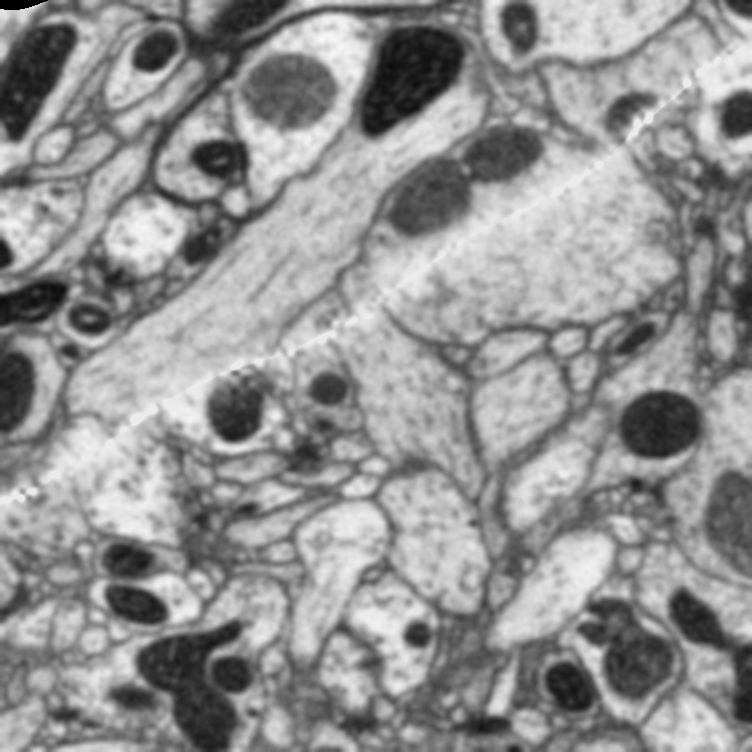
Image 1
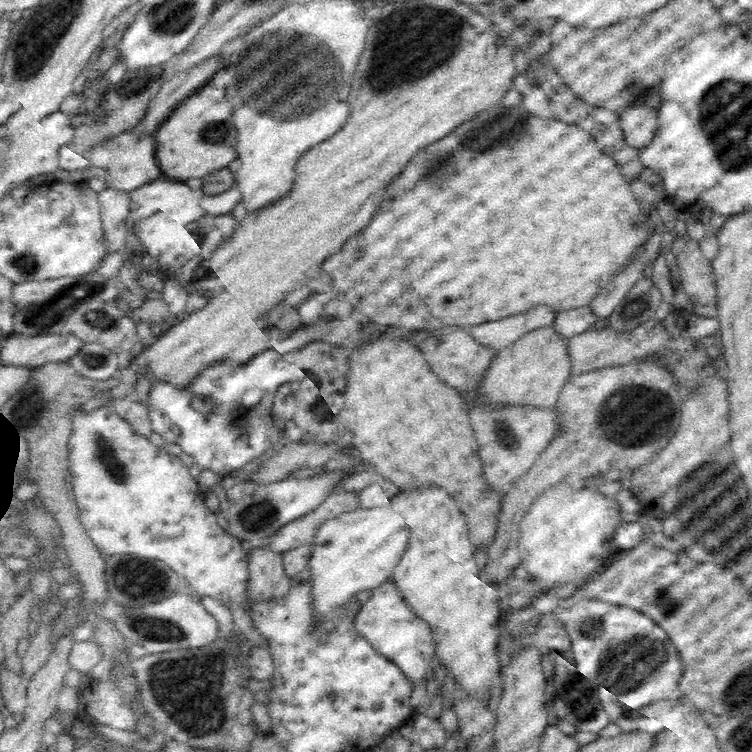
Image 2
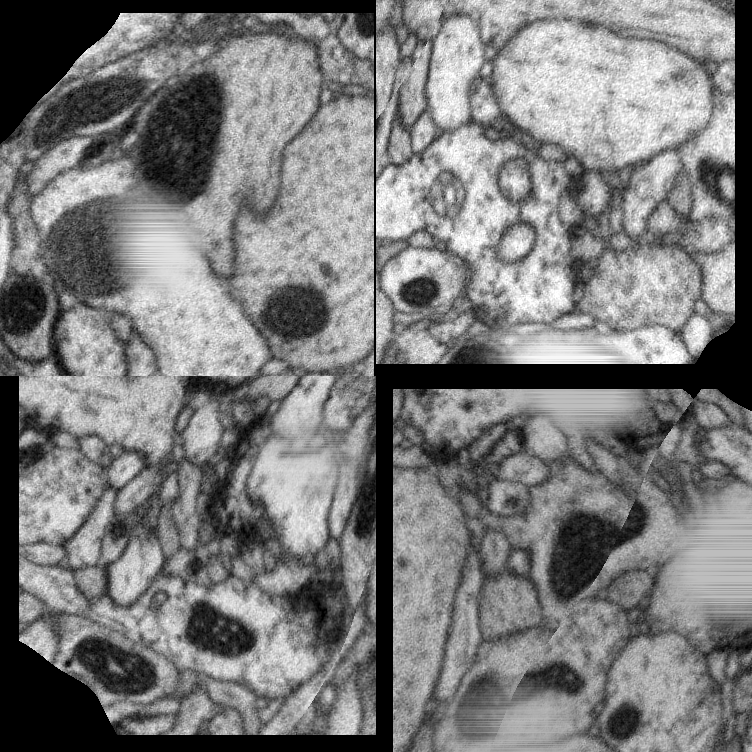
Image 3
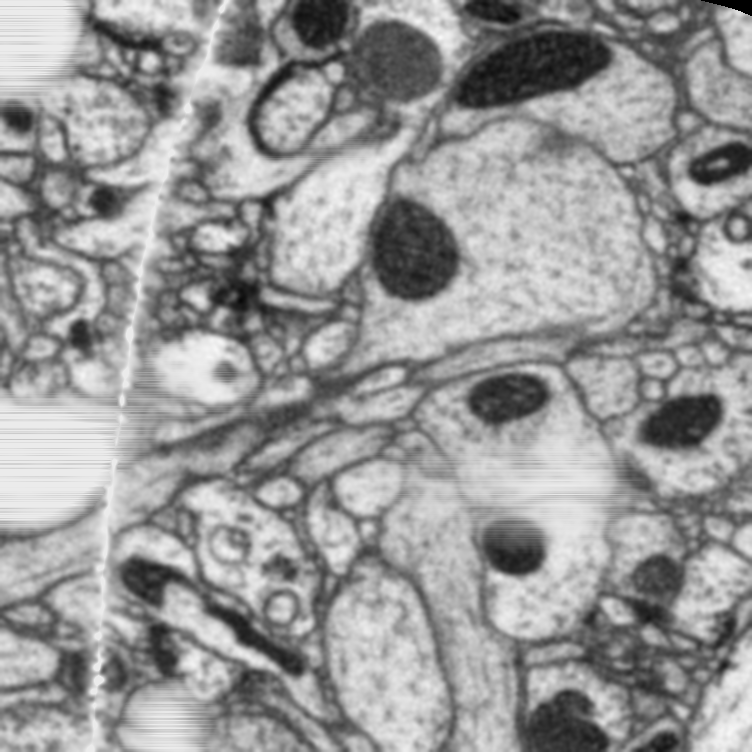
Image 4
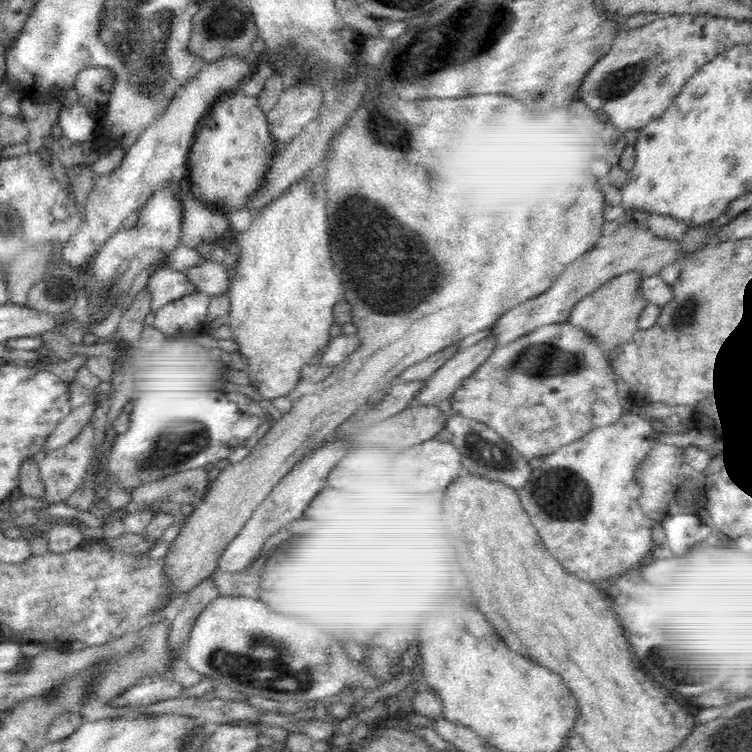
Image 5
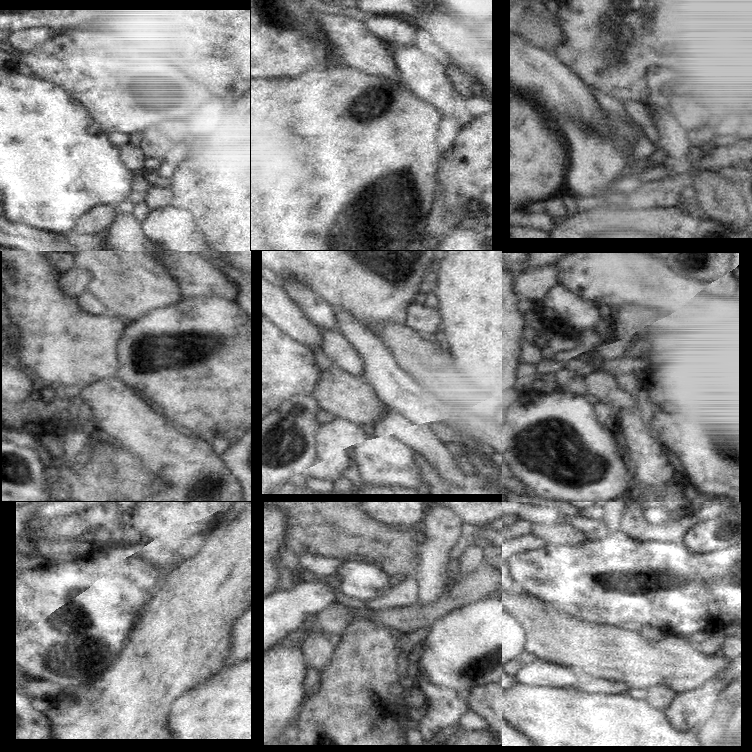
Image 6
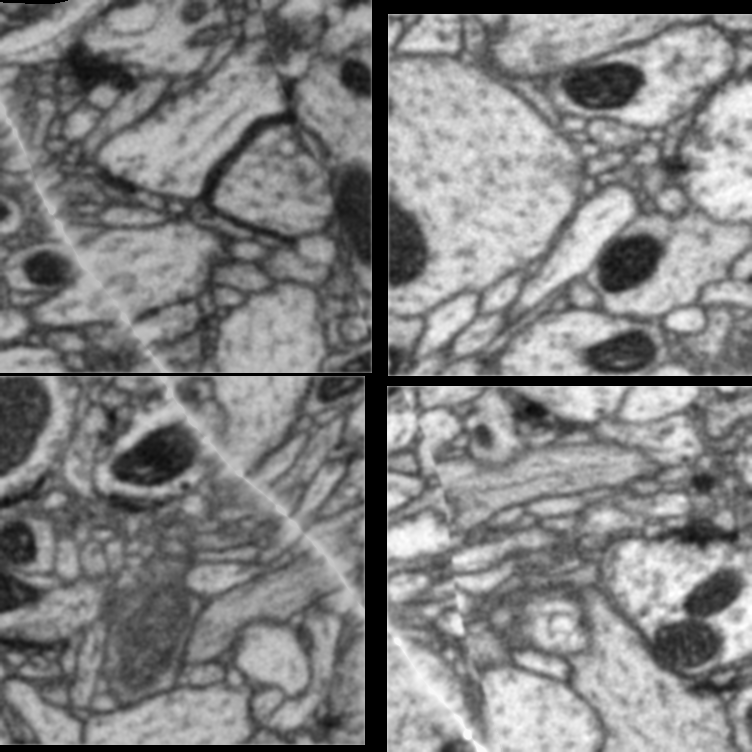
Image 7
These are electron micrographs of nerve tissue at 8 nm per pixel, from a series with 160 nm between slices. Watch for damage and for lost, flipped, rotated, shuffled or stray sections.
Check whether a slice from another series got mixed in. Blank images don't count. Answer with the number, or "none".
none

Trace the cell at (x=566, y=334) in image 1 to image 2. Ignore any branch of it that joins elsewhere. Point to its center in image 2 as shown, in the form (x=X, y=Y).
(x=570, y=324)

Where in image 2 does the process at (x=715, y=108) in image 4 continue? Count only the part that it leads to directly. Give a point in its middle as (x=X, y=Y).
(x=611, y=67)

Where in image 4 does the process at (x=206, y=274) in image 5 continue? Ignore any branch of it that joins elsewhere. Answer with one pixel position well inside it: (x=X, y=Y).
(x=178, y=214)

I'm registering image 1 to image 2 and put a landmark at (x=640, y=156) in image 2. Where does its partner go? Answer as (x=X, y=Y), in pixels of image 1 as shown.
(x=660, y=161)

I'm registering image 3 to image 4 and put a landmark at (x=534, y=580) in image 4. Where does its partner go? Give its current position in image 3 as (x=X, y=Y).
(x=660, y=711)

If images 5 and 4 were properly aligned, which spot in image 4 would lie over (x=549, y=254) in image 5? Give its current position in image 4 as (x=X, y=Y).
(x=579, y=290)

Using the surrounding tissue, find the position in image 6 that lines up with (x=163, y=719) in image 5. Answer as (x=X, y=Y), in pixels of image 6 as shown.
(x=559, y=707)

